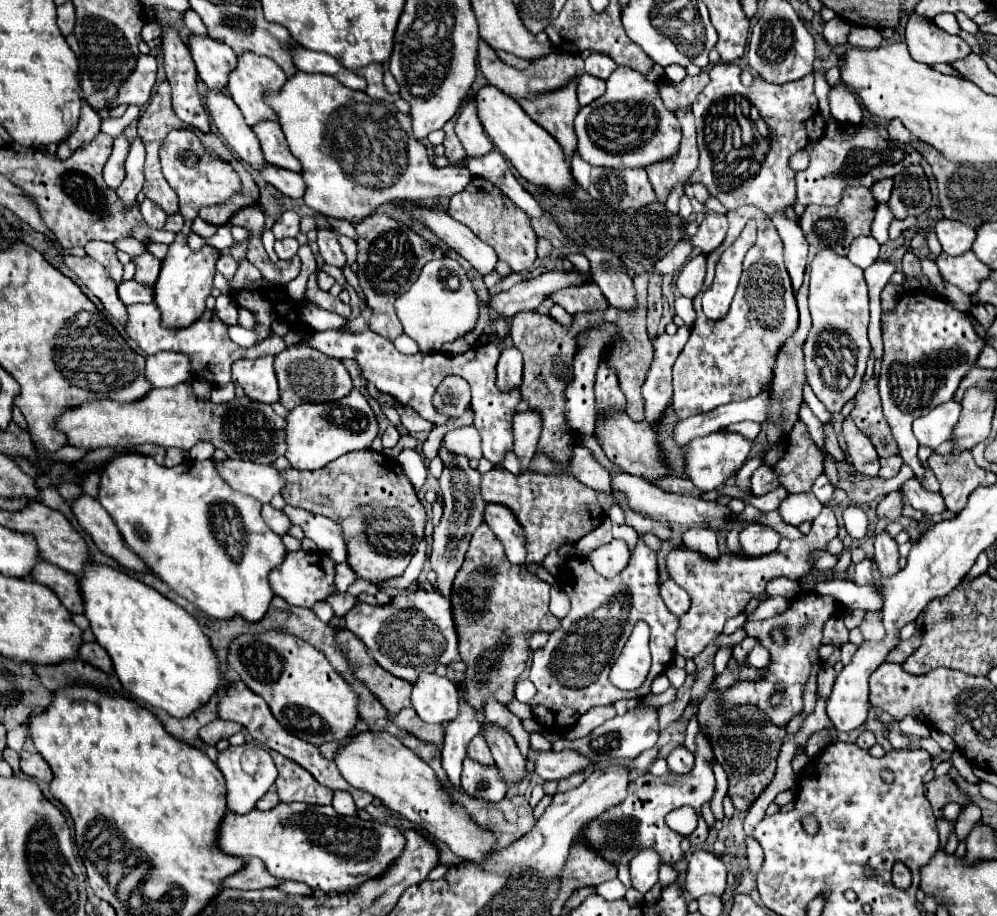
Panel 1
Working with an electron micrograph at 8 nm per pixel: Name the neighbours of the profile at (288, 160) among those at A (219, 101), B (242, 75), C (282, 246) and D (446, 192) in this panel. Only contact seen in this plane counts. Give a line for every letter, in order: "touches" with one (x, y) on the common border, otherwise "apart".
A: touches (260, 145)
B: touches (265, 121)
C: apart
D: touches (289, 148)

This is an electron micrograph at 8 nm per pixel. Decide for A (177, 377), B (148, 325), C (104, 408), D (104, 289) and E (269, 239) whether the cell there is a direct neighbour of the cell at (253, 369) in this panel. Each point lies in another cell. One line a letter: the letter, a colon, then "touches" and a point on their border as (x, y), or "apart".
A: apart
B: touches (247, 358)
C: touches (258, 400)
D: apart
E: apart

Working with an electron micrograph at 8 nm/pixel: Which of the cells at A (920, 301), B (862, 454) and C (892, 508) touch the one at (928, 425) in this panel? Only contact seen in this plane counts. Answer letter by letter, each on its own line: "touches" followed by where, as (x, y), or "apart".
A: touches (925, 414)
B: apart
C: apart

